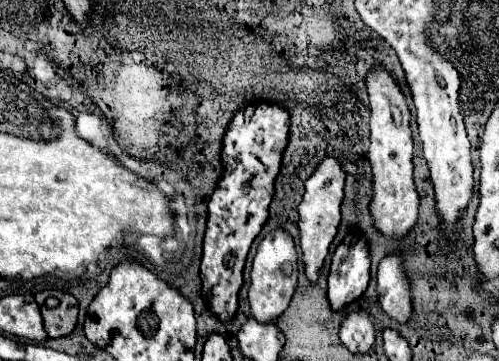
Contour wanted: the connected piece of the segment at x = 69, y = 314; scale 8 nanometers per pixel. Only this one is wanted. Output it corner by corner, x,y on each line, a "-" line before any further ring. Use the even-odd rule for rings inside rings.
43,291
43,293
35,295
35,301
41,307
43,325
45,325
45,331
49,333
49,337
53,337
53,339
63,337
75,329
79,309
77,309
77,299
73,295
61,293
61,291
-
47,297
57,297
59,305
53,309
45,307

